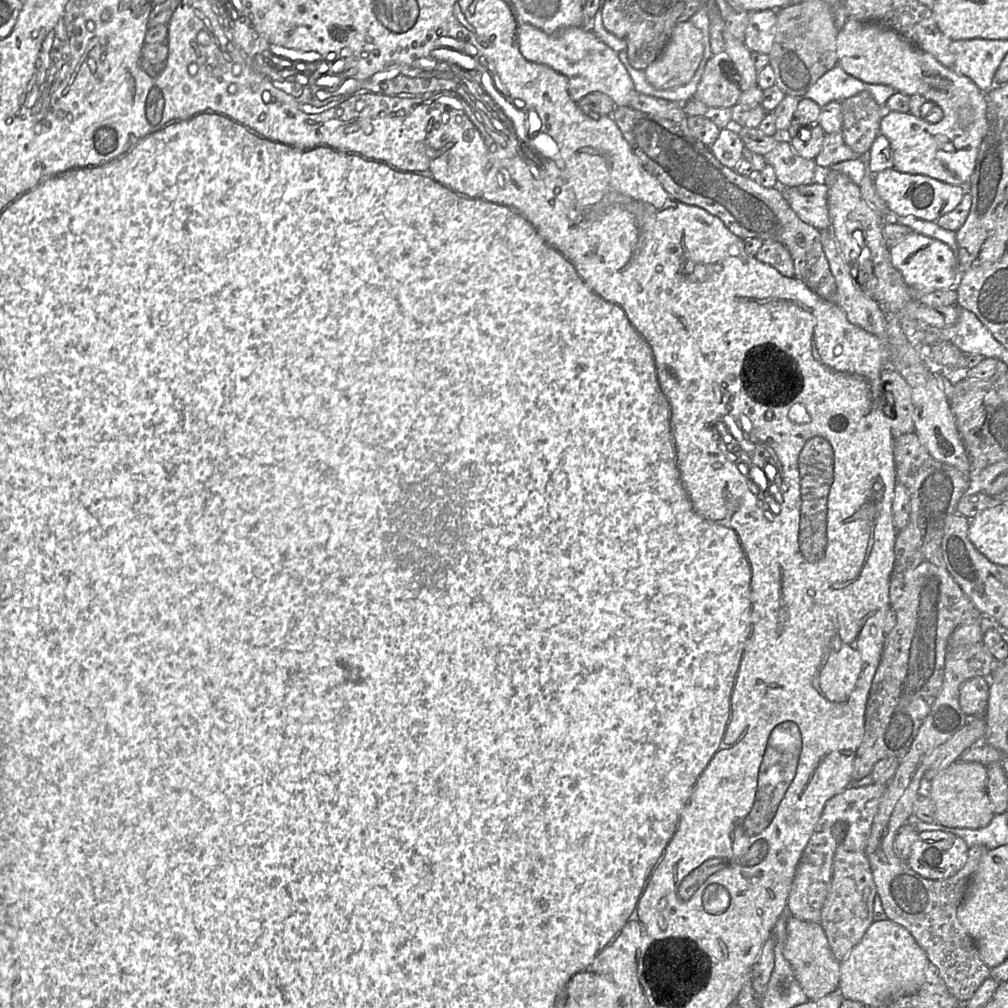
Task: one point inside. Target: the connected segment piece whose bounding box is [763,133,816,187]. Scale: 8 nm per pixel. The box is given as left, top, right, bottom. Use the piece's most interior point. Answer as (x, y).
(791, 170)

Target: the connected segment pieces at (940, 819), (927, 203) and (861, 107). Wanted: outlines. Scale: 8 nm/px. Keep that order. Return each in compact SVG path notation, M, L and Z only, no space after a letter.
M956 761L939 772L926 783L924 790L934 802L936 822L950 828L986 827L995 815L987 793L986 782L986 767L979 762Z
M893 167L875 174L872 180L877 195L893 216L914 216L926 221L935 221L953 210L963 196L960 186L947 184L926 175L899 172Z
M867 91L849 97L840 104L843 139L857 156L866 157L880 134L880 121L886 110Z

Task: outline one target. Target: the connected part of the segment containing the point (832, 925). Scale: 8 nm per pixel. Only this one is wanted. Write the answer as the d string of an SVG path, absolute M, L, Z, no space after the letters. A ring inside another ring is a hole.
M837 849L833 859L830 888L821 910L820 925L838 962L843 962L874 922L877 888L865 852Z

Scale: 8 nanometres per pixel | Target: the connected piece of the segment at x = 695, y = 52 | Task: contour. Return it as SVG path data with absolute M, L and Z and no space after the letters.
M689 21L677 23L661 54L644 70L649 83L657 89L687 84L704 55L702 32Z

